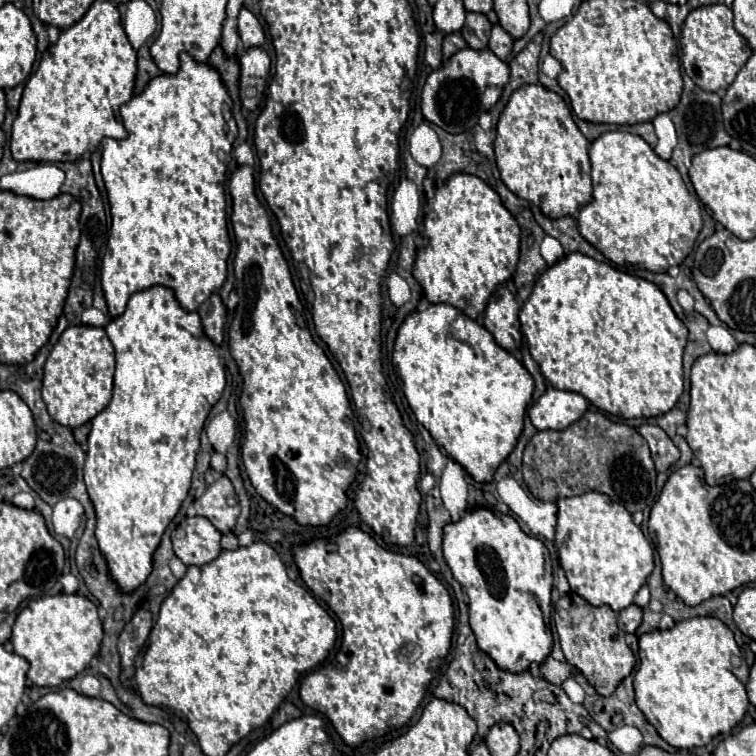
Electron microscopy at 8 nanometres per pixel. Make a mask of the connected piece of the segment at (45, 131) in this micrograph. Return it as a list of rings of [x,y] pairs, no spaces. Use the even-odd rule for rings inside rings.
[[[94,1],[92,7],[86,11],[86,15],[84,15],[78,23],[74,23],[70,29],[62,31],[58,43],[56,43],[56,45],[50,45],[50,47],[44,51],[36,73],[28,79],[28,83],[26,83],[26,87],[24,87],[24,93],[22,93],[22,101],[20,101],[18,115],[16,115],[14,125],[12,125],[12,139],[10,139],[12,157],[14,157],[16,161],[44,161],[44,163],[46,163],[46,161],[54,161],[54,163],[58,163],[58,161],[70,161],[70,163],[74,163],[74,161],[78,161],[86,151],[88,151],[88,153],[94,153],[94,151],[100,147],[102,139],[106,139],[106,137],[112,137],[112,139],[124,139],[124,137],[128,137],[128,133],[126,133],[126,129],[124,129],[124,125],[122,125],[120,105],[124,105],[124,103],[128,103],[128,101],[132,99],[134,79],[136,79],[136,67],[138,67],[138,65],[136,65],[136,51],[132,49],[132,45],[130,45],[130,41],[128,41],[128,37],[126,37],[126,33],[124,33],[124,27],[122,27],[122,23],[120,23],[120,13],[118,13],[116,5],[110,3],[110,1]]]

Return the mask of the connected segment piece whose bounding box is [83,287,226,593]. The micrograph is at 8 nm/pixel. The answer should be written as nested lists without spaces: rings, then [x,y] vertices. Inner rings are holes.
[[[152,287],[134,293],[124,315],[108,321],[106,333],[116,349],[114,397],[110,405],[92,419],[83,473],[96,511],[94,535],[108,565],[108,575],[118,585],[120,593],[134,593],[148,581],[162,535],[188,495],[200,433],[212,405],[224,391],[226,379],[218,349],[204,335],[198,313],[180,309],[172,289]]]

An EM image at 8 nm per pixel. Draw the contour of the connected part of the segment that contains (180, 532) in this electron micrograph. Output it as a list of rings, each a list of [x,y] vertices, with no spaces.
[[[188,517],[172,531],[174,553],[186,567],[214,561],[222,551],[220,539],[222,533],[206,517]]]

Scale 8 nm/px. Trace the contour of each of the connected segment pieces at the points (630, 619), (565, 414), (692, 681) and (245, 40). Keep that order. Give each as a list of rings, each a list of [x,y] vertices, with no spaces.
[[[630,605],[618,615],[618,627],[626,633],[634,633],[642,623],[642,609],[638,605]]]
[[[548,389],[528,411],[538,431],[564,431],[588,411],[588,401],[572,391]]]
[[[694,617],[694,619],[688,619],[688,621],[678,621],[672,629],[666,629],[666,631],[652,631],[652,633],[646,633],[640,637],[640,667],[634,675],[634,691],[636,691],[636,703],[638,703],[638,709],[644,713],[644,717],[648,719],[648,723],[654,725],[654,729],[658,731],[658,735],[672,747],[676,749],[696,749],[696,747],[704,747],[708,745],[716,735],[720,733],[728,733],[732,731],[744,717],[746,709],[748,709],[748,695],[746,695],[746,683],[748,683],[748,665],[746,665],[746,659],[742,655],[742,651],[738,649],[736,645],[736,639],[734,639],[734,633],[716,617]]]
[[[242,7],[240,17],[238,17],[238,33],[242,39],[242,47],[252,47],[252,45],[262,45],[264,43],[264,31],[256,15]]]

